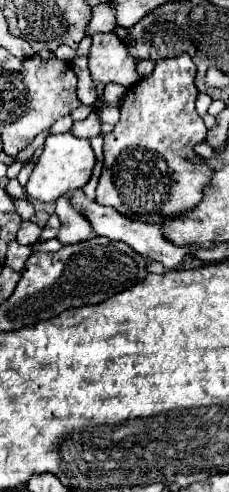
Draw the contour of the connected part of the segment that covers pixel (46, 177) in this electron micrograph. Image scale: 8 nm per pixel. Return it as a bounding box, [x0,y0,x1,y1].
[26,132,96,202]

